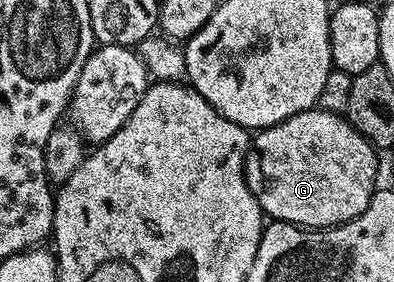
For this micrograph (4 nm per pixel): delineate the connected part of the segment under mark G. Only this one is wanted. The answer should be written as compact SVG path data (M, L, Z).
M314 109L312 111L304 111L298 115L293 115L290 119L284 119L282 123L277 123L274 127L267 127L258 130L252 136L251 146L249 148L248 158L261 159L261 191L259 187L259 202L262 212L270 220L279 223L296 223L298 227L307 227L310 229L320 229L322 227L339 227L342 223L351 221L355 217L359 217L359 213L363 213L363 209L369 207L369 202L373 196L373 192L378 190L377 183L377 155L378 148L374 147L364 139L361 134L353 127L348 118L332 115L329 111L321 111L322 109Z

